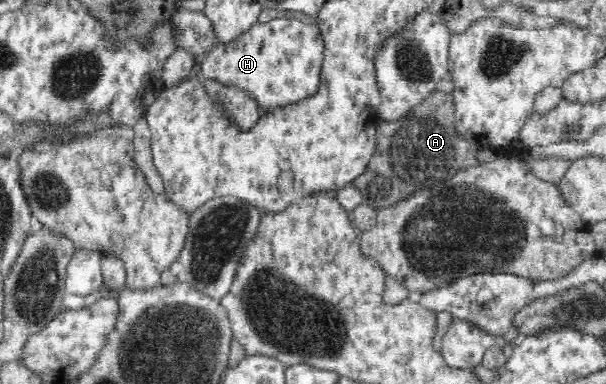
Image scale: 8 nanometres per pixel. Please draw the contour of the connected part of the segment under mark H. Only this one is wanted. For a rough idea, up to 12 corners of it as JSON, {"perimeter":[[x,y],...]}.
{"perimeter":[[275,18],[215,44],[195,76],[261,115],[317,95],[313,21]]}

